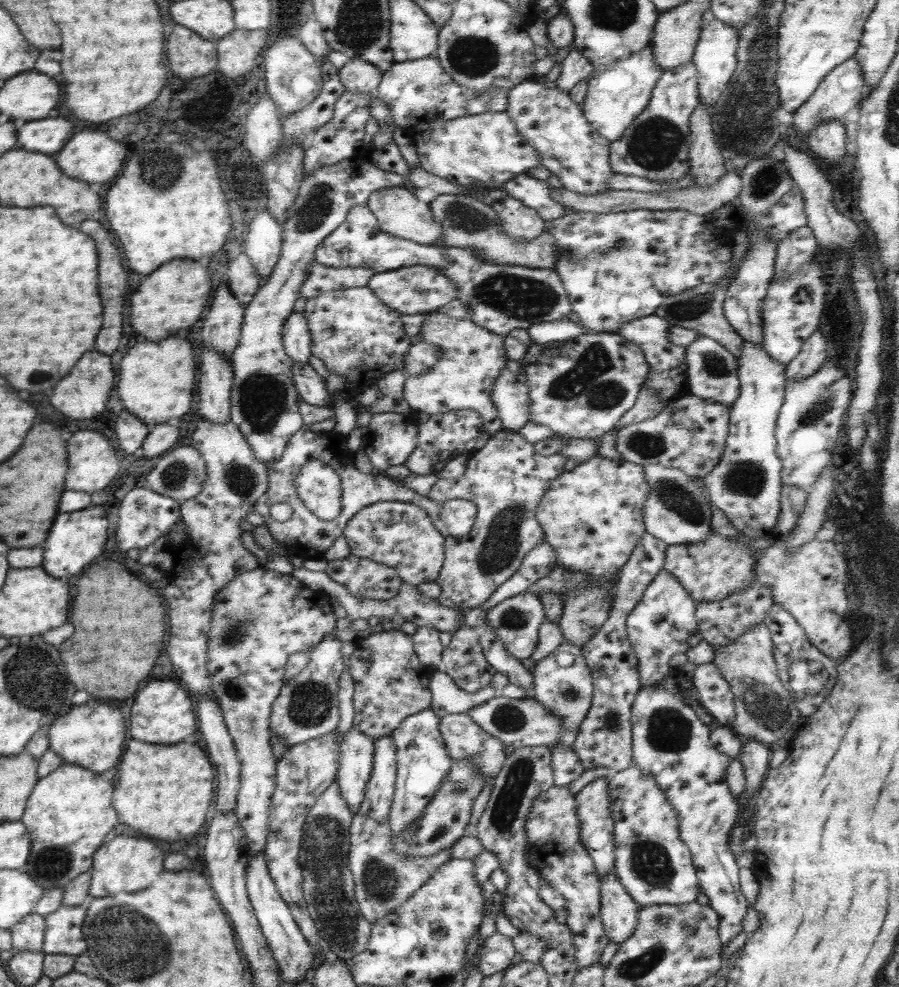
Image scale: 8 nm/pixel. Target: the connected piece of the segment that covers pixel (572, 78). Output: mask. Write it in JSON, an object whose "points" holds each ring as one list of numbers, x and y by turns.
{"points":[[577,48,572,49,566,58,562,59,561,66,561,74,556,80,558,84,553,86,566,92,580,81,592,78,595,73,592,63]]}

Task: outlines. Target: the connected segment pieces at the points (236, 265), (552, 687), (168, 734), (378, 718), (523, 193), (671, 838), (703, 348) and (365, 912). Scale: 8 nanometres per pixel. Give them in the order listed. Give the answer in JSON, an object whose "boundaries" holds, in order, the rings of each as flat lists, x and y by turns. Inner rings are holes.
{"boundaries":[[[242,250,226,273,228,288,244,307,253,299,256,291,261,287,262,278]],[[563,640,554,652,551,652,539,660,531,673,534,683,534,699,548,710,551,710,563,722,565,731,556,743,563,744,567,748,573,746,578,734,578,729,583,718,587,715,593,698,593,678,590,669,581,653,581,648],[560,653,568,653,574,656,574,662,568,667,562,667,556,663,556,656]],[[152,680,142,688,132,704,130,718,130,736,150,744,176,744,176,742,194,742,197,718,192,711,192,700,179,683,173,680]],[[400,630,373,631,367,638,356,640,355,649,349,656,349,670,354,680,354,718,353,728,358,728,366,736,374,740,390,735,407,716,416,714,424,709,430,709,432,694,428,685,435,669,422,664,414,652,413,640]],[[528,174,513,176,503,184,507,196,518,199,535,211,545,220,546,227,554,219,566,215,564,206,558,204,548,194,548,183]],[[636,766,610,775,611,816,615,820,613,869,620,884,642,907,696,901,702,890,691,850,680,838,679,818,654,777]],[[707,336,692,341,685,347,685,363,687,364,687,378,689,390,694,396,710,399,724,405,732,405,740,394,737,368,739,362,719,342]],[[356,812,350,830,348,868,352,871,355,882,355,902,360,904,361,914,370,925,385,919,389,913,398,909,416,890,430,880,438,868,451,859,451,848,424,858,413,859,399,855,390,844,390,828,387,820,376,822]]]}

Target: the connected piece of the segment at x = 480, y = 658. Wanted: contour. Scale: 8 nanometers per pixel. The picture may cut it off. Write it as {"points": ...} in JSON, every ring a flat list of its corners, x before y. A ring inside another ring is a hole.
{"points":[[461,626,452,633,448,646,441,652,440,668,468,693,476,693,492,680,497,670,485,659,479,630]]}

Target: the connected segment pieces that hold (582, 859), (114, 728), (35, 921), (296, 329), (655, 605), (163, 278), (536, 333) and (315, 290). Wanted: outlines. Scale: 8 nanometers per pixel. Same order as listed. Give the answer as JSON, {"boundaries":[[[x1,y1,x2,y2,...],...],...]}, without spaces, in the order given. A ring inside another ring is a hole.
{"boundaries":[[[556,785,538,793,528,813,525,831,525,856,530,866,536,866,540,878,566,900,565,910,568,915,565,924,574,935,572,944,576,949,578,970,600,961,602,950,609,943,600,918,600,878,596,874,592,857,581,843,575,794,567,786]],[[90,700,82,706,72,706,70,712,54,720,48,730,49,748,56,752,64,763,75,764,98,774,112,770,118,764,126,740,122,712,96,700]],[[33,913,9,929,14,950,40,952,43,950,45,921,42,916]],[[303,312,288,316,283,324,283,334,285,351,293,362,309,364,312,337]],[[662,568,644,591,640,602,630,612,626,632,632,650,638,661,639,679,642,686,659,684,669,676,675,676,676,669,668,665,676,652,686,652,694,648,703,638,695,619,697,604,681,582]],[[178,258,158,267,156,272,142,278,138,290,130,296,130,324,146,340,160,340,176,334,180,328,192,326,204,312,212,292,212,282,204,266,194,260]],[[561,317,556,321,544,321,540,324,533,324,527,328,533,344,546,344,554,341,566,341,583,333,580,324,570,321,566,317]],[[314,261,308,269,306,280,300,287,299,296,309,299,326,291,367,286,374,273,376,272,371,268,324,267]]]}

